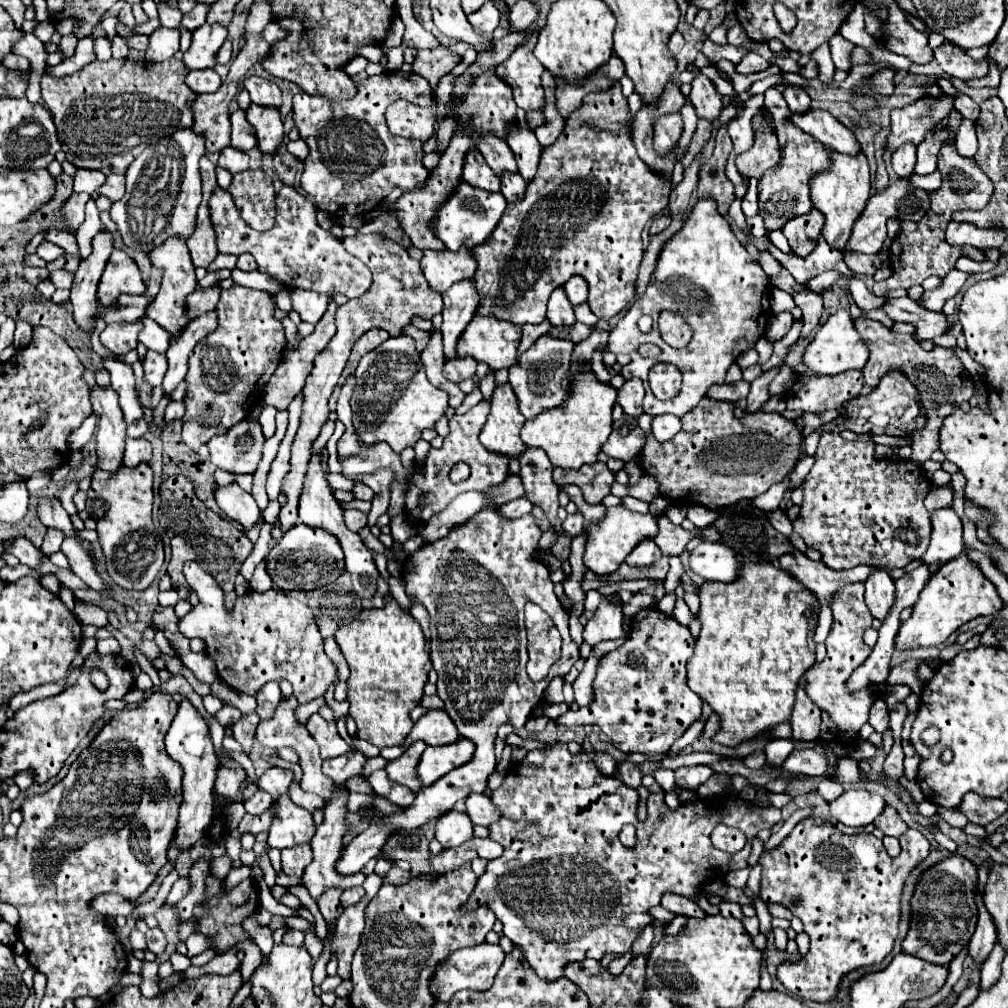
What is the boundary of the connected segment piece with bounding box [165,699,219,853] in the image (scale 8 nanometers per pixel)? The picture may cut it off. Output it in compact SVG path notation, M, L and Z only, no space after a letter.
M185 699L179 707L179 713L165 737L165 747L167 753L181 763L183 767L183 803L179 809L179 819L177 819L177 831L173 837L173 843L177 845L179 853L193 847L195 841L199 841L207 827L213 821L213 783L215 783L215 771L217 771L217 755L209 737L209 729L201 713Z

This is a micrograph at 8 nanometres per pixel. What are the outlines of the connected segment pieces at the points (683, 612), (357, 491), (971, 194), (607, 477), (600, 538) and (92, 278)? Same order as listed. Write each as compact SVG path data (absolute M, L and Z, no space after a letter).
M676 599L675 607L673 610L673 617L682 625L689 627L693 616L683 599Z
M358 482L353 488L353 495L355 499L363 501L372 501L375 497L375 493L371 488Z
M951 111L951 115L947 117L947 125L953 129L951 133L951 141L945 143L941 147L939 153L939 171L943 175L943 185L939 191L933 193L933 203L929 213L919 221L903 221L901 223L901 233L893 239L891 249L889 249L889 265L893 269L893 275L885 281L875 282L873 293L881 297L886 291L893 289L909 289L913 285L923 283L929 275L939 275L945 277L957 263L959 257L969 257L973 261L985 261L985 251L977 249L977 247L953 247L947 243L945 239L945 227L951 221L955 211L965 211L965 209L973 209L979 211L981 207L985 207L985 203L989 203L989 195L993 195L993 183L991 179L981 171L981 167L977 167L977 163L973 159L961 157L955 151L953 145L953 137L961 125L961 113L959 111Z
M605 463L585 465L579 471L555 469L553 479L557 485L577 485L581 487L587 503L601 503L603 497L610 494L610 487L615 483L615 473L609 471Z
M609 507L607 515L603 521L591 525L591 533L587 539L587 549L585 549L585 567L591 569L595 575L611 575L615 573L621 563L625 561L625 557L633 551L633 547L637 547L637 543L645 541L645 539L655 539L659 533L657 521L653 519L653 515L641 515L635 511L629 511L625 507Z
M101 231L93 237L93 253L89 259L81 261L73 287L71 287L71 303L73 303L73 319L75 323L91 333L97 315L97 283L105 269L105 263L113 251L113 237L107 231Z

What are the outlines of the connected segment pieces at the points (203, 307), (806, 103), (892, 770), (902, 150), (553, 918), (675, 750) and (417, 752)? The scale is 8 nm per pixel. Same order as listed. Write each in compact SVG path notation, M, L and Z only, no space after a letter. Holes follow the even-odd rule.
M217 281L215 285L207 287L207 289L193 291L193 293L189 295L189 299L187 299L187 307L189 307L187 317L189 317L189 319L195 319L197 315L203 315L203 313L207 313L207 311L215 309L219 295L221 295L219 281Z
M787 87L785 93L783 93L791 113L797 113L797 115L803 115L805 111L811 109L811 99L809 95L801 89L801 87Z
M895 737L895 743L885 759L885 773L889 781L895 781L899 785L899 775L903 773L903 749L901 749L901 737Z
M903 143L901 147L897 147L897 151L893 151L891 161L893 161L893 169L899 177L907 177L913 173L913 167L917 161L915 151L917 151L915 143Z
M561 741L549 745L549 749L545 749L545 751L543 751L543 749L529 751L529 755L525 757L525 761L519 763L519 765L513 765L513 767L507 771L507 777L505 777L503 785L491 793L491 799L493 799L493 803L497 803L497 805L501 807L503 817L501 817L499 821L495 821L493 825L489 825L489 831L491 831L489 837L491 837L493 841L501 843L501 845L505 847L505 853L503 853L499 859L489 861L487 871L479 877L477 887L475 887L471 899L469 899L469 903L467 903L465 907L469 907L469 911L471 911L471 907L483 905L483 903L489 905L489 907L493 909L493 913L497 915L497 919L503 923L503 927L505 927L505 937L509 937L509 939L513 941L513 945L517 945L517 947L523 951L523 955L527 957L531 969L533 969L539 977L543 977L545 981L553 981L553 979L559 979L559 977L561 977L561 973L563 973L563 969L565 969L567 963L583 961L583 959L587 959L587 957L601 961L607 953L615 953L615 955L625 955L625 953L629 953L633 941L639 937L639 933L643 931L643 927L649 925L649 923L653 923L653 919L651 919L651 915L649 915L649 909L655 907L655 905L659 905L659 903L661 903L661 897L663 897L665 893L677 893L677 895L683 895L683 897L687 897L687 899L697 899L697 895L703 891L703 889L701 889L703 883L713 881L713 879L717 879L719 875L721 875L721 879L723 879L723 877L727 875L729 867L733 867L733 871L735 871L737 867L741 867L741 865L747 867L747 857L749 857L749 853L751 853L751 839L753 839L761 829L771 829L773 825L777 825L777 823L781 821L781 809L775 809L775 807L761 807L761 805L757 805L757 803L743 801L741 797L731 797L731 795L715 795L715 797L705 797L705 799L699 797L699 799L693 799L693 801L689 801L689 803L681 803L677 809L669 809L667 803L663 801L663 797L665 797L663 791L651 793L651 795L647 797L647 813L649 813L649 815L647 815L647 821L641 823L641 821L637 821L637 803L639 803L637 791L631 789L631 787L627 787L625 783L621 783L617 777L603 775L603 773L595 767L595 763L593 763L585 753L571 755L569 749L567 749L567 743L561 743ZM625 823L631 823L631 825L637 827L637 845L635 845L635 849L627 849L627 847L621 845L621 841L619 841L619 831L621 831L621 827L623 827ZM719 823L729 825L729 827L737 827L737 829L741 829L741 831L747 835L747 845L745 845L739 853L731 855L731 853L719 851L719 849L715 849L715 847L711 845L711 831L713 831Z
M703 702L702 714L700 718L692 723L687 731L670 747L668 756L675 758L679 755L679 752L683 750L688 744L692 744L702 733L703 728L712 714L712 709Z
M415 741L399 759L393 759L385 765L385 771L389 773L389 779L395 783L407 785L411 791L421 789L421 781L417 779L417 763L421 759L421 753L425 751L425 741Z

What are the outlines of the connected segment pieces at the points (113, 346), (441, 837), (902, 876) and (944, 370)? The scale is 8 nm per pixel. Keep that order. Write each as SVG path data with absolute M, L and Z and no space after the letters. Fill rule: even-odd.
M119 323L107 325L101 333L101 343L109 347L115 355L127 355L131 349L137 347L137 341L137 335L129 335Z
M449 811L437 819L435 839L445 847L459 847L473 837L473 823L467 813Z
M807 817L795 825L789 837L783 843L761 855L759 863L763 865L763 877L759 887L759 897L769 903L779 903L787 907L795 917L801 919L803 931L811 937L811 951L807 957L797 963L784 962L777 968L779 981L801 999L809 999L815 1003L829 1003L835 999L839 991L841 979L861 967L879 965L893 949L893 943L899 935L899 919L901 919L901 893L905 887L907 875L927 859L931 845L917 829L907 829L903 833L901 853L893 859L887 855L883 841L873 833L845 835L831 821L821 817ZM791 897L801 897L799 903L793 903Z
M865 317L857 319L855 327L871 351L869 361L863 367L865 383L875 389L879 385L881 377L887 371L895 369L895 371L901 371L903 375L907 375L907 379L919 391L919 403L921 403L921 407L925 407L927 421L925 421L925 427L921 427L921 431L913 431L913 435L911 435L911 439L913 439L911 461L917 465L923 465L931 457L931 453L939 449L939 429L941 429L943 419L947 415L951 415L953 411L957 411L963 401L969 401L975 395L973 377L967 373L961 359L951 349L935 347L933 351L925 351L911 335L893 333L887 327L883 327L881 323L877 323L873 319L865 319Z

